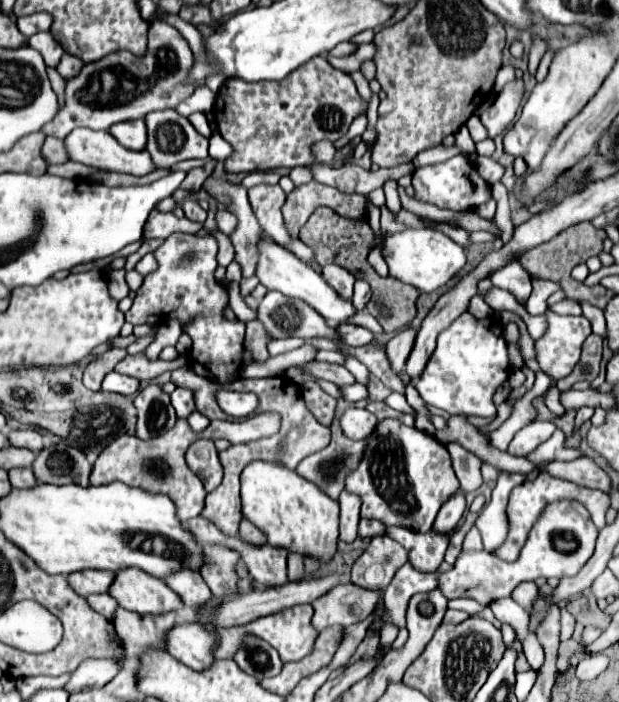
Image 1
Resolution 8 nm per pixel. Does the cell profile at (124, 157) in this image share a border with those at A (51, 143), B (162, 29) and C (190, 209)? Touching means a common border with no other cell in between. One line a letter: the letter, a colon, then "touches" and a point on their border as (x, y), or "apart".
A: touches (65, 150)
B: touches (84, 127)
C: apart

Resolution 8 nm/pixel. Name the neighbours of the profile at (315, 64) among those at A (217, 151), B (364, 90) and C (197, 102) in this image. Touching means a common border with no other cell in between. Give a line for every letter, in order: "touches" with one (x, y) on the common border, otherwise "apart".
A: touches (227, 141)
B: touches (357, 89)
C: touches (214, 102)

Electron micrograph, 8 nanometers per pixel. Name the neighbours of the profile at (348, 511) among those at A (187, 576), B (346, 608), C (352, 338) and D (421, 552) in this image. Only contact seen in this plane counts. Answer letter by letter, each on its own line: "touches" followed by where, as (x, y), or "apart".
A: apart
B: apart
C: apart
D: apart

